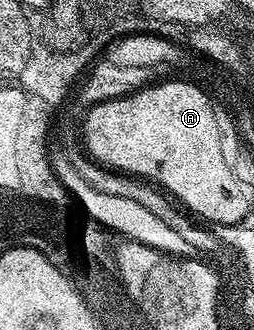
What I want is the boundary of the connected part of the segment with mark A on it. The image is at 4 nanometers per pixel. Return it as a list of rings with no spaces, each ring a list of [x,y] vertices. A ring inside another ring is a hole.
[[[174,79],[174,81],[165,82],[164,85],[153,84],[149,93],[143,93],[137,98],[128,95],[109,101],[100,101],[98,105],[90,106],[86,110],[87,118],[83,121],[83,141],[87,144],[86,152],[98,164],[124,175],[146,179],[162,187],[184,210],[210,223],[211,175],[228,173],[228,171],[225,171],[226,165],[220,157],[219,138],[216,137],[215,119],[212,117],[211,106],[204,100],[203,93],[198,93],[190,85],[189,81]]]

